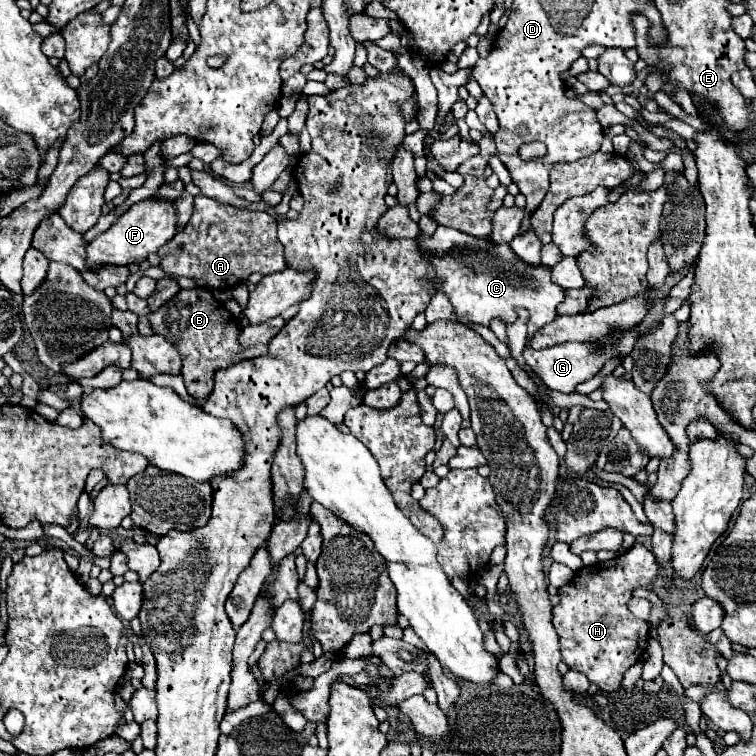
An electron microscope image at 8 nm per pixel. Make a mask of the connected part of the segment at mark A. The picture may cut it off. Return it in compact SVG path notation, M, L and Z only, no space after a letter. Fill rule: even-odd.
M202 194L194 198L194 214L184 230L176 234L176 240L168 242L168 248L160 248L158 256L166 274L192 278L198 288L208 290L234 288L248 280L252 272L274 274L286 268L284 250L276 238L276 220L268 212L240 210Z

